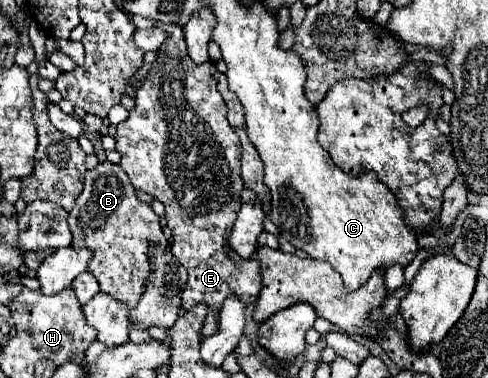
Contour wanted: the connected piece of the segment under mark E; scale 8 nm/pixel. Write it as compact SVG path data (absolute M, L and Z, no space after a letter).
M154 23L168 31L166 43L158 49L158 57L152 63L146 81L136 91L136 107L130 111L130 117L116 125L116 151L122 161L120 167L126 171L130 183L136 189L150 193L154 199L164 203L164 215L168 227L172 229L172 253L188 269L188 285L182 293L182 307L190 311L194 305L208 305L208 315L204 319L202 337L210 337L218 331L218 315L226 297L234 295L244 305L258 299L262 277L258 275L258 263L254 259L242 259L226 247L226 235L234 225L234 215L238 213L240 193L244 189L240 177L240 147L238 135L226 119L226 103L216 89L216 67L212 61L194 65L184 41L184 31L172 23Z

